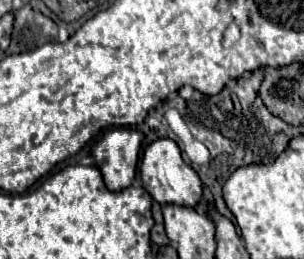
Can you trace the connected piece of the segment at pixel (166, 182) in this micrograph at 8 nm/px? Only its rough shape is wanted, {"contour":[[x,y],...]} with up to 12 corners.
{"contour":[[168,137],[146,147],[140,179],[160,205],[194,207],[198,173]]}

